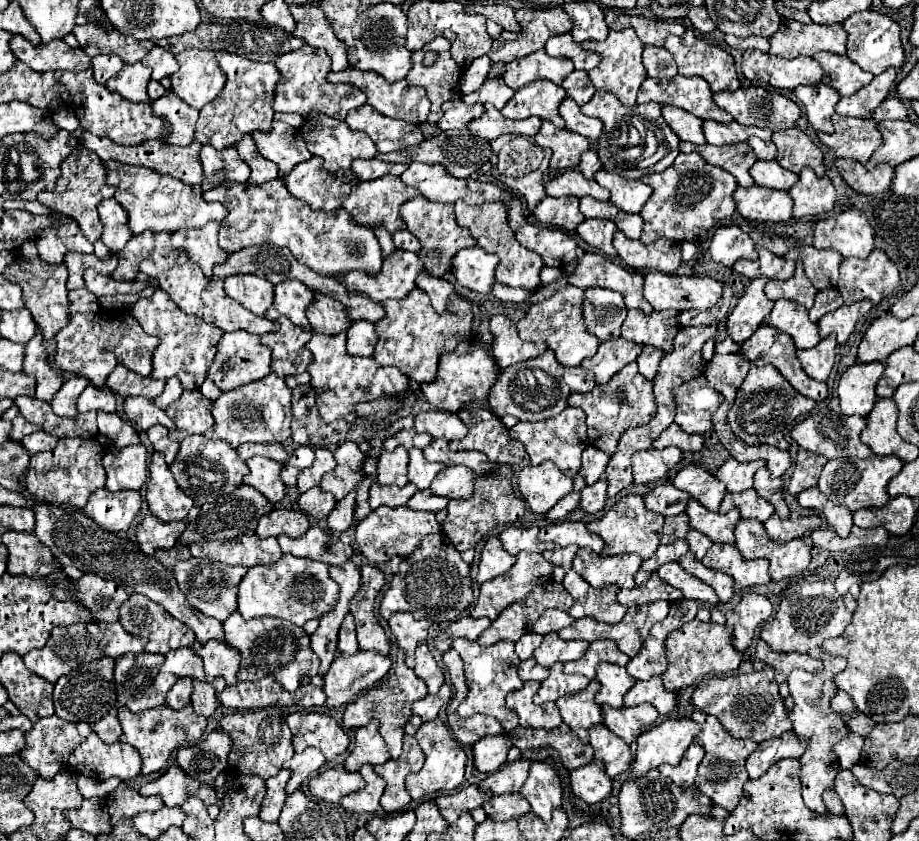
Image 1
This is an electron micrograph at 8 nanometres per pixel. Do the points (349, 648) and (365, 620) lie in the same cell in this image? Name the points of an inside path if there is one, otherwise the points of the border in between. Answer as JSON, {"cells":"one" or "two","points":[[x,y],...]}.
{"cells":"two","points":[[349,613],[351,614],[351,617],[354,617],[355,633],[357,634],[359,649]]}

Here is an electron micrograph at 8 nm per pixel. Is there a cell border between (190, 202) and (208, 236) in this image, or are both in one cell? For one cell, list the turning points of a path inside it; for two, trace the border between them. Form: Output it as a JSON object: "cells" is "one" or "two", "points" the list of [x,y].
{"cells":"two","points":[[171,233],[176,233],[178,230],[181,229],[203,228],[208,222],[211,221],[218,221],[219,223],[221,223]]}

